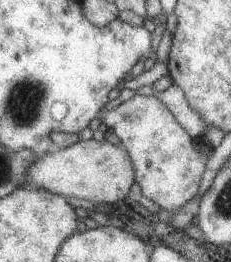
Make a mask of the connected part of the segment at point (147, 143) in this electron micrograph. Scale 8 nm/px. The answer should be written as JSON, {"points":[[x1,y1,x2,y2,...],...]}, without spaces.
{"points":[[155,94,135,95,110,111,104,108,101,117,127,151,133,163,134,182,141,187,142,196,173,213,198,196,199,183,212,148,208,153,200,154,196,150,198,140,191,138]]}

